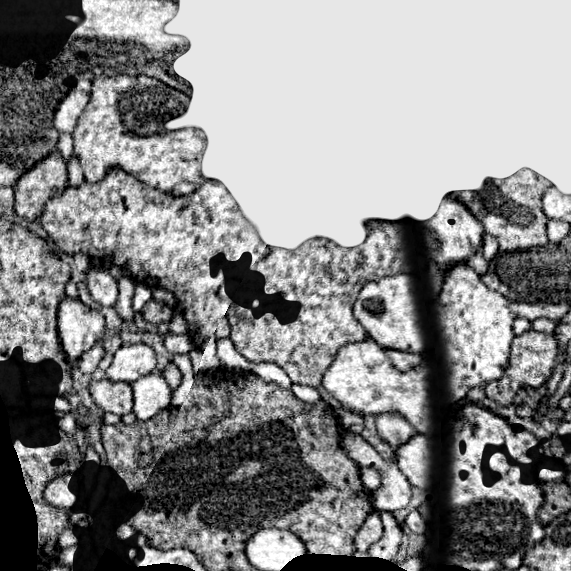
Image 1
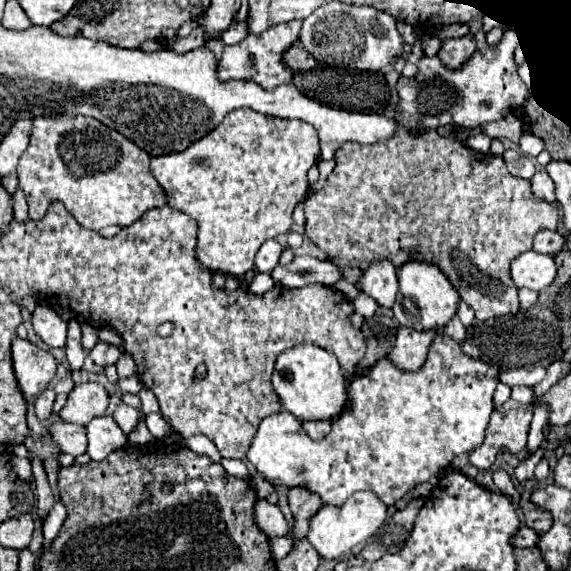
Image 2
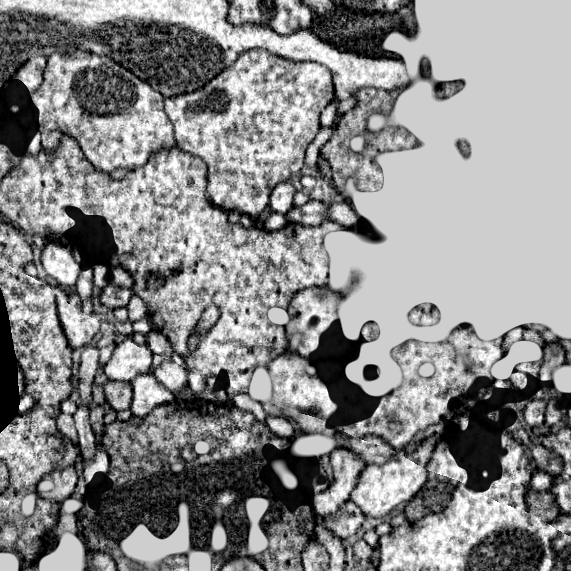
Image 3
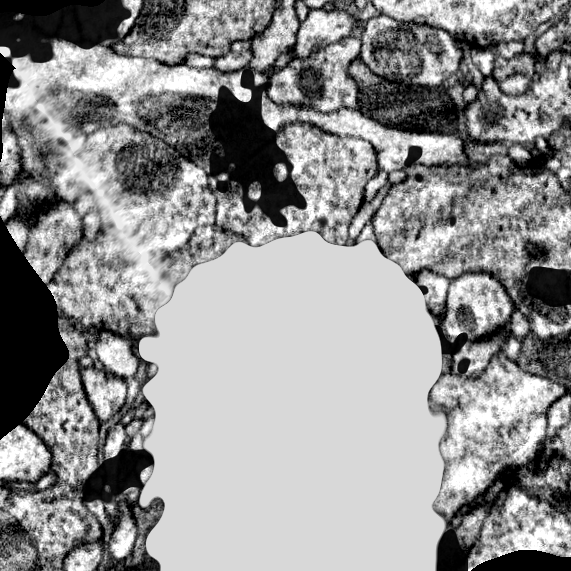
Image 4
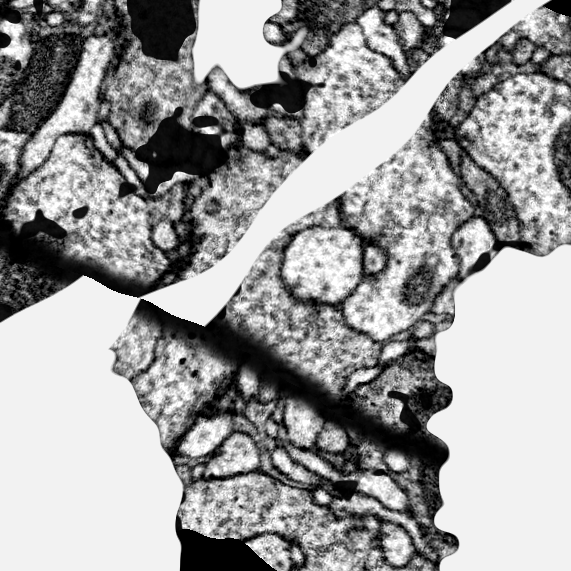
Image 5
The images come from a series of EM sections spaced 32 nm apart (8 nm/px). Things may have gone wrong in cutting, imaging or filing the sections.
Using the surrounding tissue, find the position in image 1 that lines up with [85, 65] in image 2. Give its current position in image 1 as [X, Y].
[147, 25]

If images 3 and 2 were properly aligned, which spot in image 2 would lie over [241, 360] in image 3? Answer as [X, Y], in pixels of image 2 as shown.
[230, 419]

